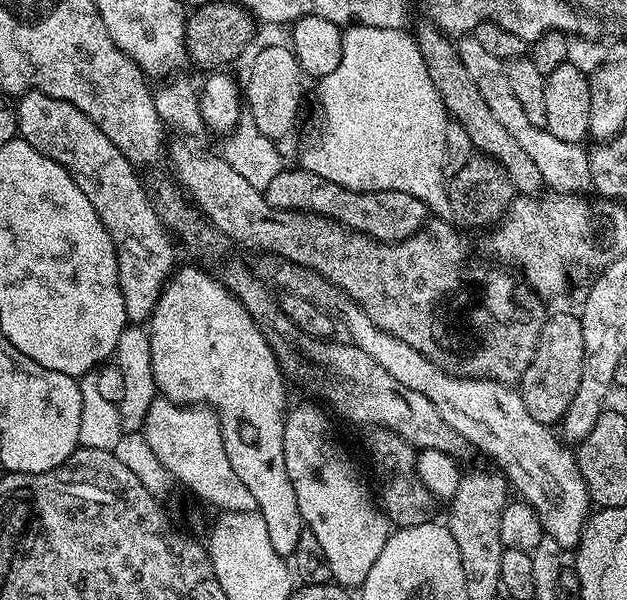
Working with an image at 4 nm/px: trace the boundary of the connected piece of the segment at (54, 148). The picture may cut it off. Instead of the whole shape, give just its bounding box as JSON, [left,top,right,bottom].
[16,91,176,325]

